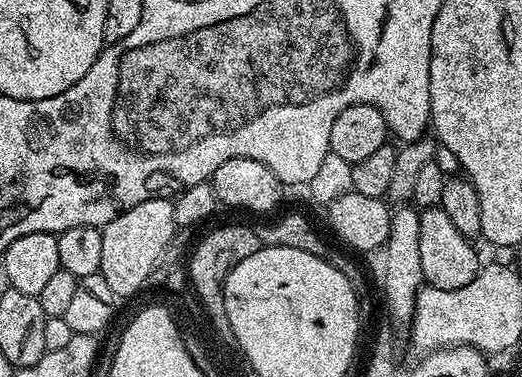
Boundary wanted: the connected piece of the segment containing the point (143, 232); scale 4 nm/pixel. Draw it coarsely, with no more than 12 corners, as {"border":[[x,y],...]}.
{"border":[[160,198],[101,229],[99,272],[117,298],[150,281],[175,236]]}

